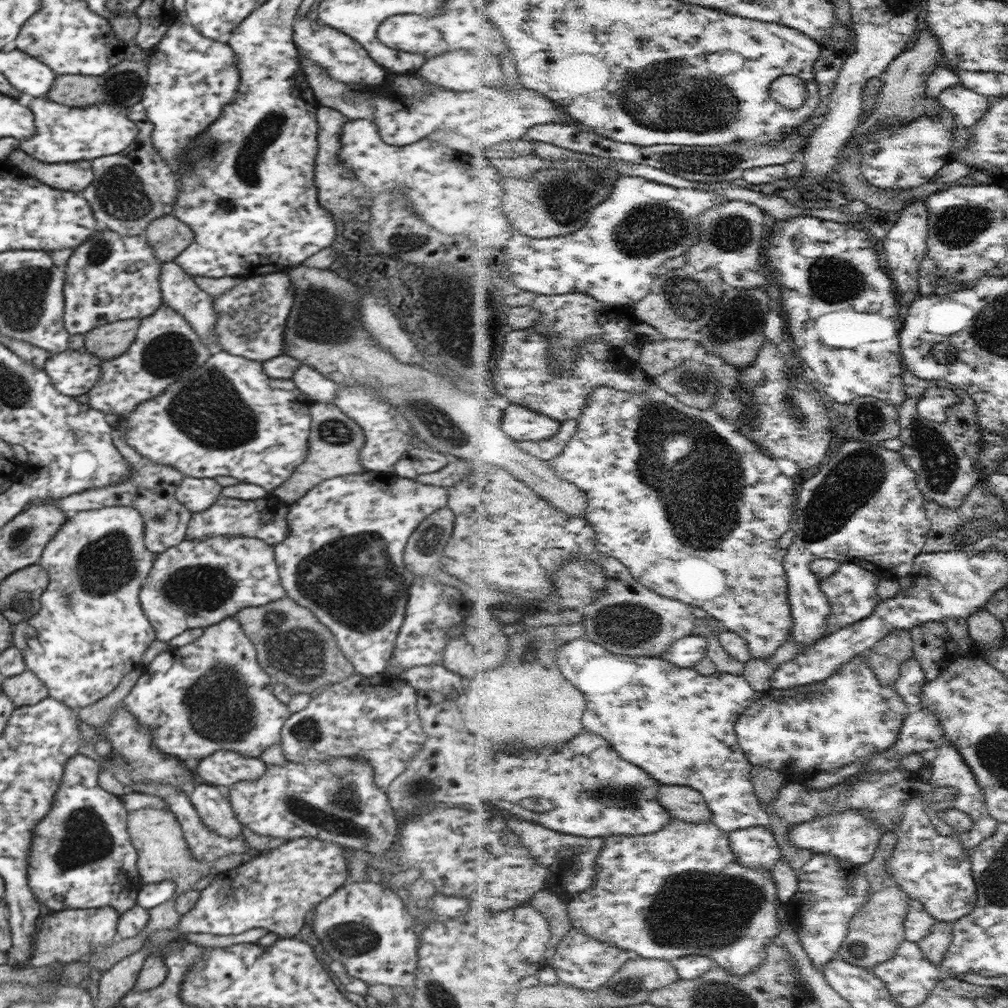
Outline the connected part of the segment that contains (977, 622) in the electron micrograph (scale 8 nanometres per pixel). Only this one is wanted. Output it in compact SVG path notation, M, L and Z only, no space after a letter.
M982 609L966 619L970 638L980 649L1000 649L1005 637L1002 622Z

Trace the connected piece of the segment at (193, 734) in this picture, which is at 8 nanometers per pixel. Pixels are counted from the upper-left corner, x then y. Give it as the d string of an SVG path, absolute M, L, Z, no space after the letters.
M228 617L206 627L200 638L182 648L170 648L143 669L122 704L133 714L138 726L150 730L153 745L162 752L183 761L205 759L216 750L239 752L242 756L258 759L266 748L280 744L282 728L291 713L287 704L276 698L273 678L258 664L254 644L234 618Z

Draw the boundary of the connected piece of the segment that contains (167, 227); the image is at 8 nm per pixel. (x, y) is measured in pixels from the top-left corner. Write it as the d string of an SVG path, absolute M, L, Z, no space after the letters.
M168 214L153 220L141 238L148 241L154 250L154 256L165 263L173 261L194 242L194 233L187 224Z

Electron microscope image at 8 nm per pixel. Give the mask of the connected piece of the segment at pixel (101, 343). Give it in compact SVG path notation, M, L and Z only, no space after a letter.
M141 319L118 320L85 333L84 350L102 360L119 357L133 343Z

